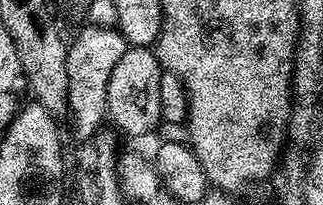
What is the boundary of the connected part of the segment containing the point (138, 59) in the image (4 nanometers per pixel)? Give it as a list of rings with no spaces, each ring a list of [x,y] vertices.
[[[147,46],[128,47],[127,52],[121,54],[121,62],[113,66],[113,74],[109,78],[107,116],[112,120],[110,123],[120,133],[128,132],[131,136],[143,136],[146,132],[154,133],[161,121],[160,90],[161,69],[154,51]]]

